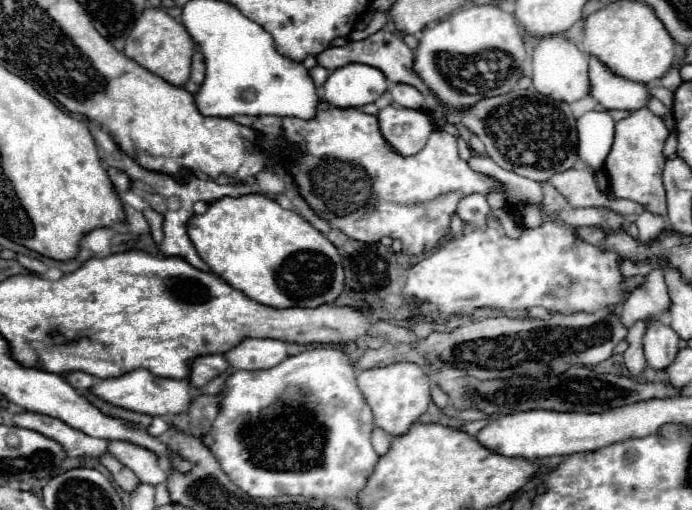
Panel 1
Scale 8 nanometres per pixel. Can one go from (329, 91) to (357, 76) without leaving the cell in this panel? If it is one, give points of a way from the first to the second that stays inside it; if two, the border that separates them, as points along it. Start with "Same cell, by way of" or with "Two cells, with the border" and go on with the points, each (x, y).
Same cell, by way of (354, 87)

